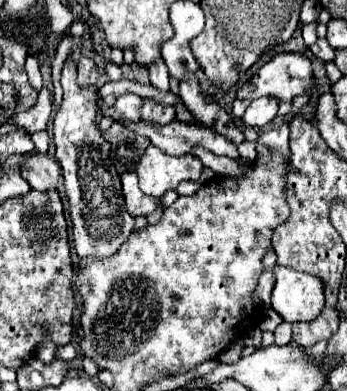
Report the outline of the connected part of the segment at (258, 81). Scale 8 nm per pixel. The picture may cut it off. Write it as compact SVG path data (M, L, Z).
M280 52L238 90L238 98L256 100L260 96L274 96L280 102L288 102L310 90L310 82L310 60L298 52Z

